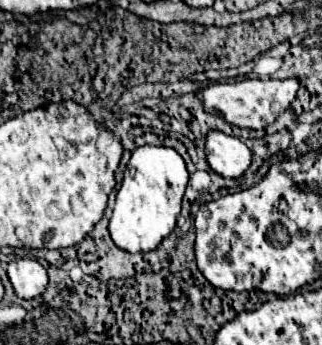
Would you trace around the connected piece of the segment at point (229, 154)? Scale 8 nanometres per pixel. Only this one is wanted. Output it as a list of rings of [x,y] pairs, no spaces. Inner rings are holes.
[[[209,131],[205,139],[205,157],[209,167],[223,177],[241,177],[251,165],[251,151],[239,137],[223,131]]]

